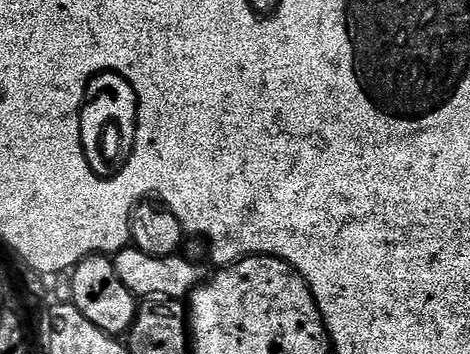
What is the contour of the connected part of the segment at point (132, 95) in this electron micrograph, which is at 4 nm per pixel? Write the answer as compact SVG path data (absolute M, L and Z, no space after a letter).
M106 71L88 82L80 115L84 154L91 170L99 177L120 173L136 144L137 95L128 80Z

